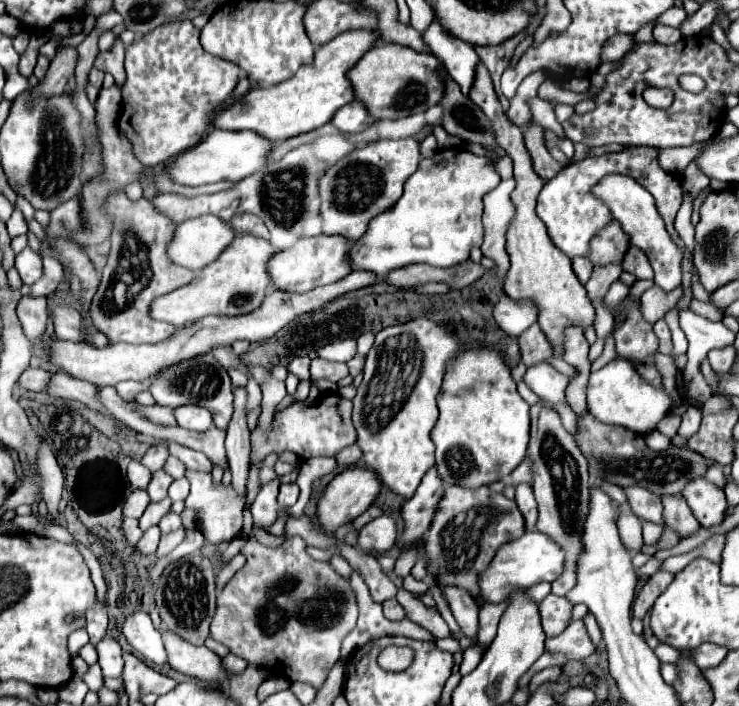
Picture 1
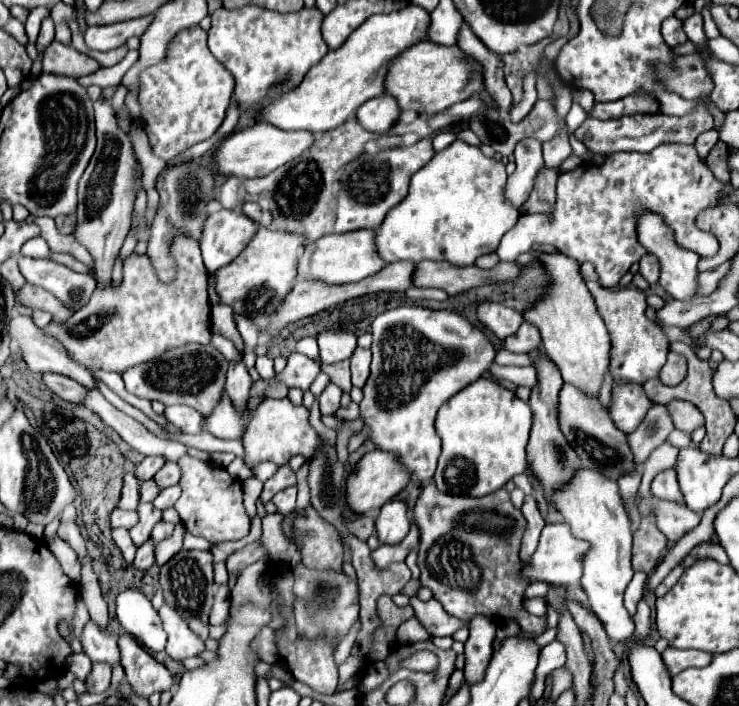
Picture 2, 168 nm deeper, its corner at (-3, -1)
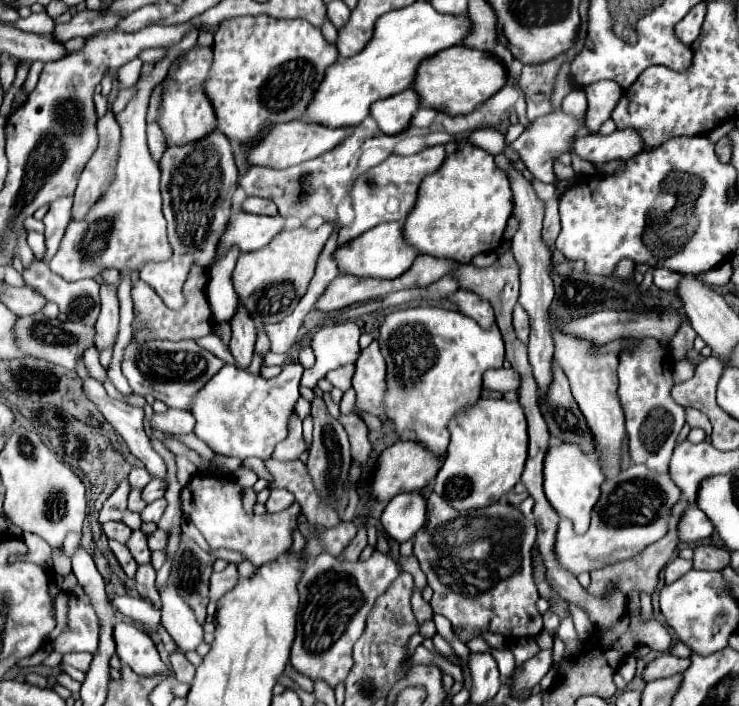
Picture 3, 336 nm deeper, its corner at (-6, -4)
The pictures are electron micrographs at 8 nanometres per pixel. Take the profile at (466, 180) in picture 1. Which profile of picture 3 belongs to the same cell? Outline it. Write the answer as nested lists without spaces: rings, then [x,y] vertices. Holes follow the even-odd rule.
[[[459,141],[455,155],[419,187],[417,207],[405,221],[407,243],[421,253],[471,263],[479,253],[491,253],[503,243],[503,231],[513,211],[513,195],[505,173],[493,163],[493,155],[467,141]]]

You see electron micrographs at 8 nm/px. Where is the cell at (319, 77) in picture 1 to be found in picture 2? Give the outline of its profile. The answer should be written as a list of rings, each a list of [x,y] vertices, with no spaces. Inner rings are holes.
[[[408,4],[388,16],[370,16],[340,48],[330,50],[324,60],[308,70],[308,76],[304,76],[298,88],[288,92],[288,96],[280,96],[276,104],[262,108],[260,120],[284,130],[326,132],[338,128],[354,116],[358,106],[384,92],[384,72],[388,60],[398,56],[404,48],[420,42],[426,36],[428,24],[430,14],[414,4]]]

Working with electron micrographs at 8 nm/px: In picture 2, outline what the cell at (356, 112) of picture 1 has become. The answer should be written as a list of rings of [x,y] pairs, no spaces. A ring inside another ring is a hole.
[[[376,96],[368,102],[364,102],[356,110],[356,120],[360,120],[362,128],[368,128],[368,132],[384,134],[390,130],[390,126],[398,120],[400,108],[392,96]]]

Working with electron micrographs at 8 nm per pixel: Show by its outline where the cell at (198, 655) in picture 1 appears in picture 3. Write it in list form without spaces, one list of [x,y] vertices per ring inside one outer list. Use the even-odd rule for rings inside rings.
[[[165,583],[161,589],[161,623],[177,643],[181,651],[193,651],[203,643],[203,627],[197,623],[195,613],[191,607],[183,601],[183,597],[171,587],[171,583]]]

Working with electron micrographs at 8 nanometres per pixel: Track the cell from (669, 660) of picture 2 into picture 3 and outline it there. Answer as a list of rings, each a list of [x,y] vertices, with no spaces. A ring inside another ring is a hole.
[[[663,653],[661,657],[657,657],[645,665],[641,677],[647,683],[661,679],[661,677],[671,677],[675,673],[683,673],[689,667],[689,663],[691,663],[689,659],[681,659],[681,657],[675,657],[671,653]]]

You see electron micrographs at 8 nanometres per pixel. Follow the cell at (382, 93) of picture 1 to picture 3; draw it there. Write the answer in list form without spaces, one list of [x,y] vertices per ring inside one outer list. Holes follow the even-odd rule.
[[[455,45],[423,61],[423,65],[417,71],[413,89],[419,93],[421,105],[445,111],[449,115],[467,115],[473,109],[477,109],[477,105],[493,97],[505,85],[505,81],[507,81],[507,69],[497,57],[491,57],[479,49]]]

